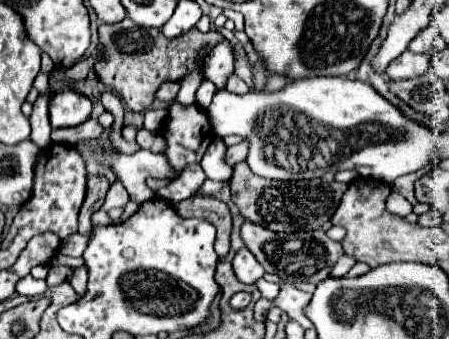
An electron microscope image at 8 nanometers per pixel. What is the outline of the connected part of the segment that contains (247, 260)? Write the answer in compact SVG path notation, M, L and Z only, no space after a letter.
M246 247L236 253L232 265L236 277L246 285L254 285L264 275L264 267L254 259L254 255Z

